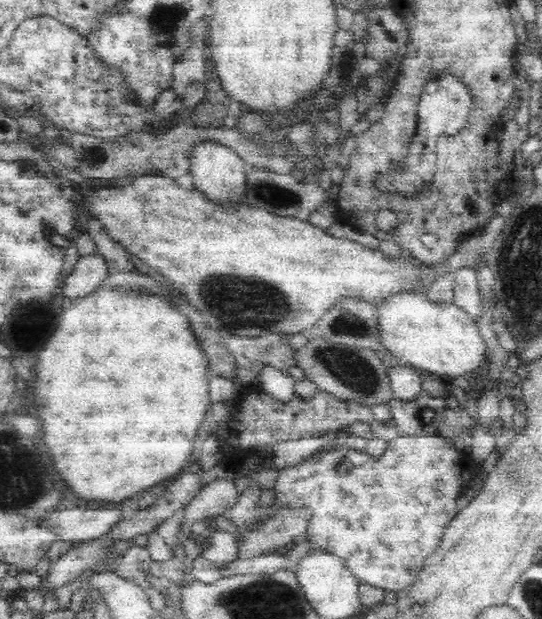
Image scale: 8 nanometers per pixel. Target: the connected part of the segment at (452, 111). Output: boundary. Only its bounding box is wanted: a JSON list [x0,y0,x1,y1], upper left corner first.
[389,79,468,190]

